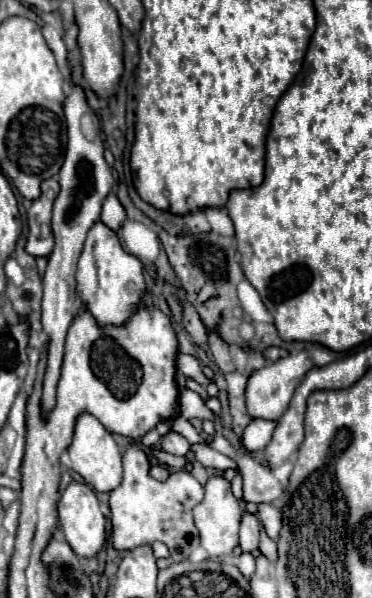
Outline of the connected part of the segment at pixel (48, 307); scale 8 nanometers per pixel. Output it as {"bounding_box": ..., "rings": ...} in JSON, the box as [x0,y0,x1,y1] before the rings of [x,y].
{"bounding_box":[42,22,114,418],"rings":[[[70,22],[70,28],[66,30],[64,42],[68,46],[68,66],[70,66],[70,86],[72,94],[66,98],[64,114],[68,124],[68,148],[66,158],[60,168],[60,194],[54,202],[54,218],[52,218],[52,230],[56,236],[54,252],[48,258],[48,268],[44,274],[44,300],[42,300],[42,328],[48,338],[48,350],[46,350],[46,372],[42,382],[42,418],[48,416],[48,412],[56,404],[56,384],[60,380],[60,368],[62,368],[62,356],[64,356],[64,342],[66,332],[74,318],[74,302],[76,302],[76,264],[78,256],[82,252],[82,244],[86,240],[88,230],[98,222],[100,208],[108,192],[114,188],[114,176],[110,172],[110,166],[104,160],[104,146],[98,138],[98,118],[94,116],[92,108],[86,104],[84,92],[78,84],[82,78],[82,66],[80,66],[80,52],[76,44],[78,28],[74,22]]]}

